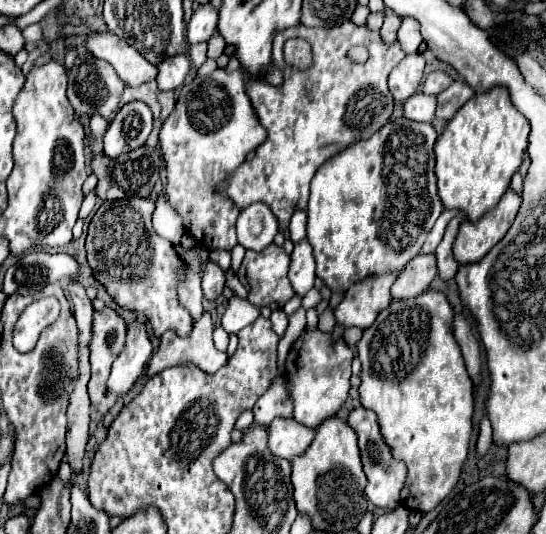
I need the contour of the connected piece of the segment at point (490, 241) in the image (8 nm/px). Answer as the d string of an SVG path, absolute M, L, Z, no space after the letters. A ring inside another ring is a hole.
M506 190L500 202L478 222L464 220L454 240L454 258L460 264L472 264L484 258L490 248L494 248L504 238L518 214L518 208L520 196L514 190Z

